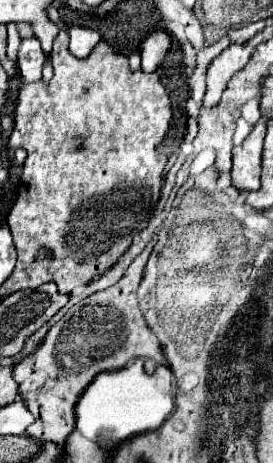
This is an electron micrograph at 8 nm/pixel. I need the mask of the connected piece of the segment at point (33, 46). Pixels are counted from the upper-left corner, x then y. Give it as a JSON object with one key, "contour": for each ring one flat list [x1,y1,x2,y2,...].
{"contour":[[36,37,22,39,20,51,18,51,18,69,22,75,22,81,38,81,42,77,42,63,44,63,44,51,40,47,40,41]]}

